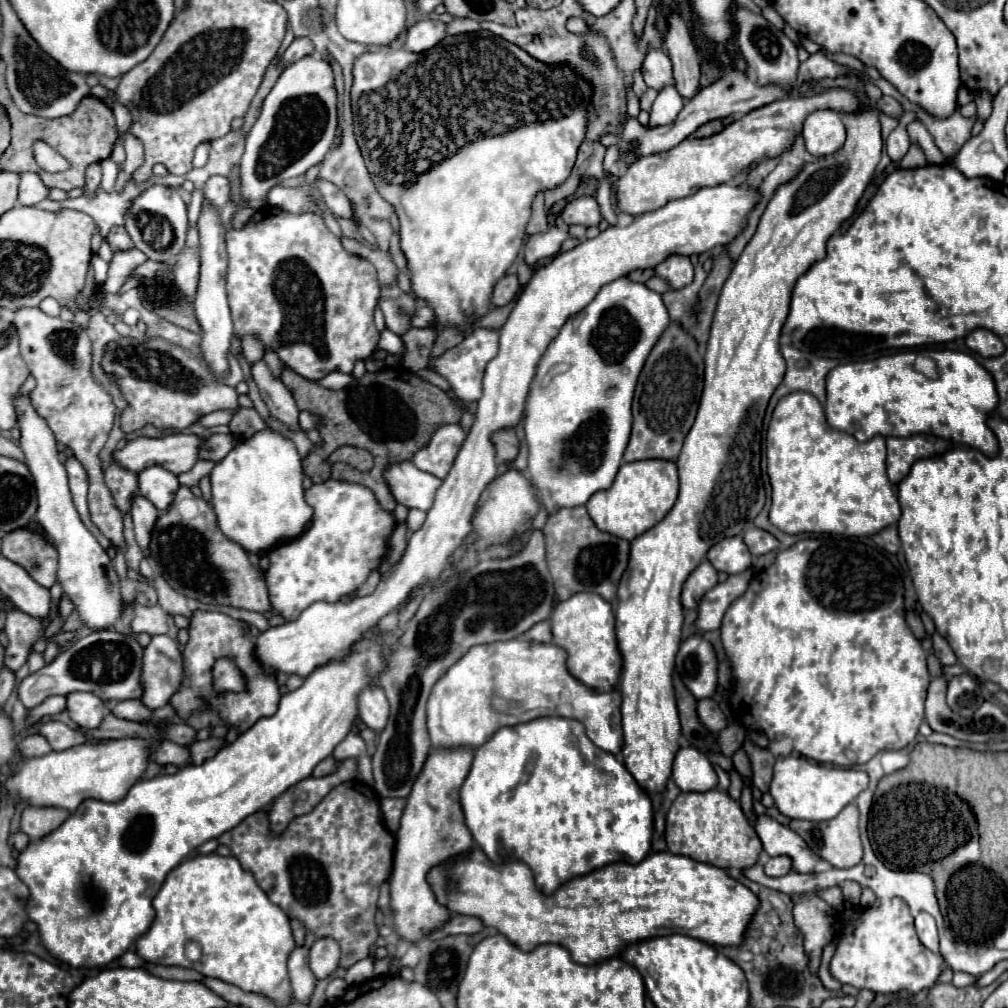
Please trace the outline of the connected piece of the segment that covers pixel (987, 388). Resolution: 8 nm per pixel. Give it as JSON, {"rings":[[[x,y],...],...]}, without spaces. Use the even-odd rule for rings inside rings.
{"rings":[[[907,351],[897,355],[883,355],[871,361],[845,363],[831,369],[827,373],[827,403],[825,403],[827,423],[837,431],[845,431],[853,435],[857,441],[869,441],[875,435],[909,437],[915,433],[931,433],[979,449],[989,457],[997,455],[999,451],[997,439],[985,423],[989,413],[995,411],[999,401],[993,385],[993,377],[971,355],[961,351],[931,351],[931,359],[937,363],[937,379],[927,379],[925,375],[917,373],[913,367],[915,359],[917,353]]]}

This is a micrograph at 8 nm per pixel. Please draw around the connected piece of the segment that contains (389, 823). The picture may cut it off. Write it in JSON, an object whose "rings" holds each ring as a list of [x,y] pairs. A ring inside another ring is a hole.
{"rings":[[[381,799],[381,813],[385,819],[385,827],[389,827],[391,833],[397,833],[403,809],[405,809],[405,799]]]}

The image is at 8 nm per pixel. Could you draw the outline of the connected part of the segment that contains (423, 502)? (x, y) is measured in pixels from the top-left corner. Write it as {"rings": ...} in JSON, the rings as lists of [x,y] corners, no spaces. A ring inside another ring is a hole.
{"rings":[[[411,461],[393,463],[383,473],[393,497],[397,493],[397,503],[405,507],[415,507],[421,511],[429,511],[433,505],[433,497],[441,485],[441,479],[435,475],[429,475],[417,467],[413,467]]]}

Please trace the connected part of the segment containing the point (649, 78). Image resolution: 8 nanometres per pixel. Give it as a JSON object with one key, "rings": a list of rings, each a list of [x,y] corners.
{"rings":[[[649,47],[645,53],[645,61],[641,67],[643,79],[647,83],[647,87],[653,89],[663,89],[665,85],[673,85],[673,71],[671,71],[671,61],[667,57],[665,51],[661,49],[653,49]]]}

